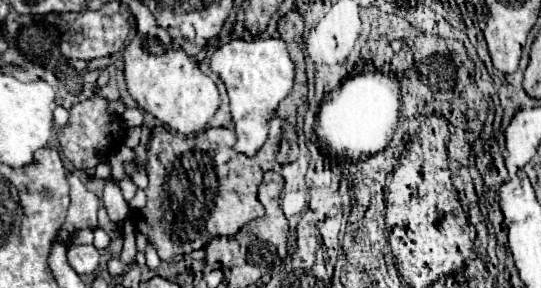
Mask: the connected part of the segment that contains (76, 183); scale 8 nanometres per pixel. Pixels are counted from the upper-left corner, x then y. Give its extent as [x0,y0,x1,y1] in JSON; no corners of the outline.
[56,174,100,242]

